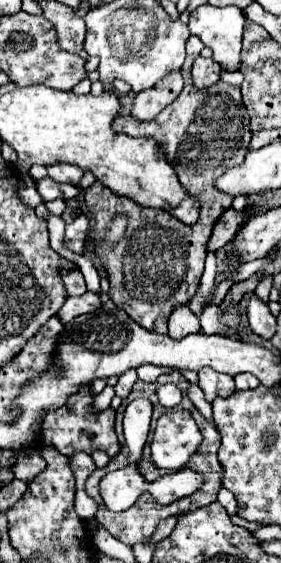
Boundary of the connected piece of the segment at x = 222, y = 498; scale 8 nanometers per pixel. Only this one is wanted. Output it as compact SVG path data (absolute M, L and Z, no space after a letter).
M221 489L221 491L219 491L219 499L217 499L217 501L227 509L227 513L229 513L229 515L237 515L237 501L235 501L233 493L229 493L227 489Z

